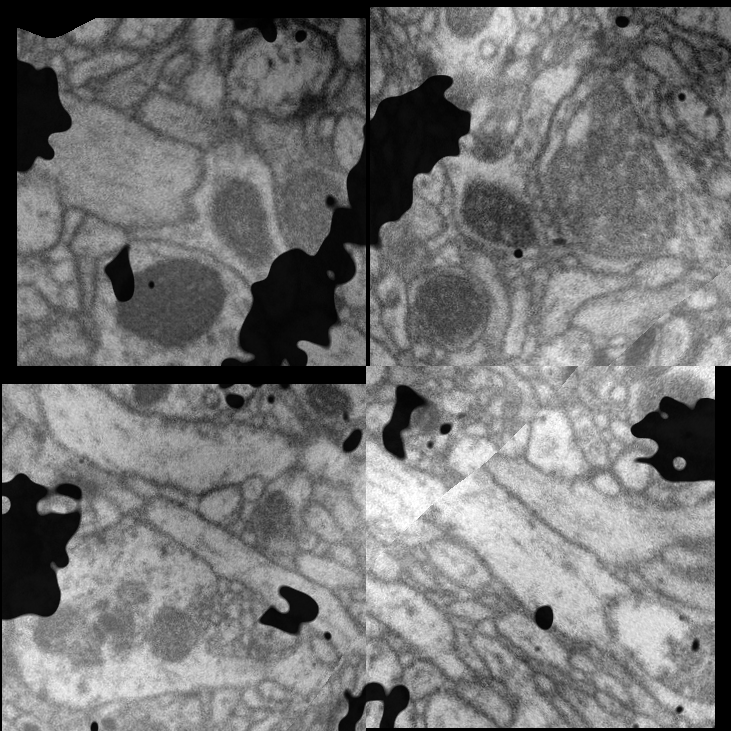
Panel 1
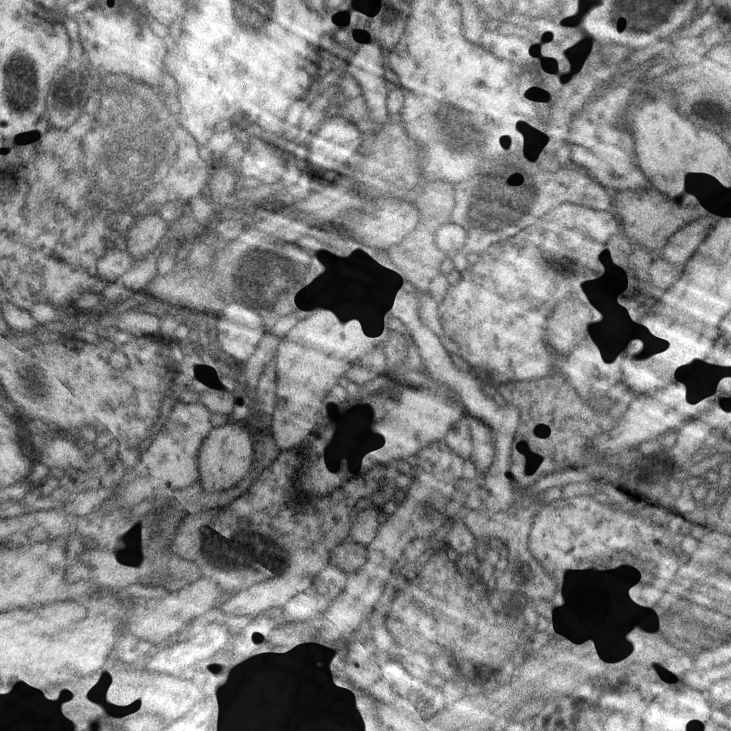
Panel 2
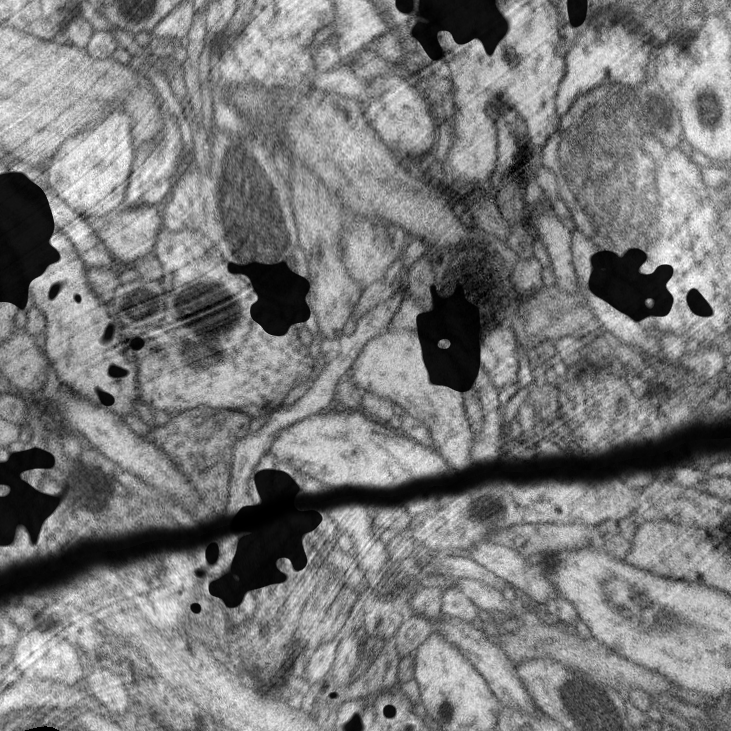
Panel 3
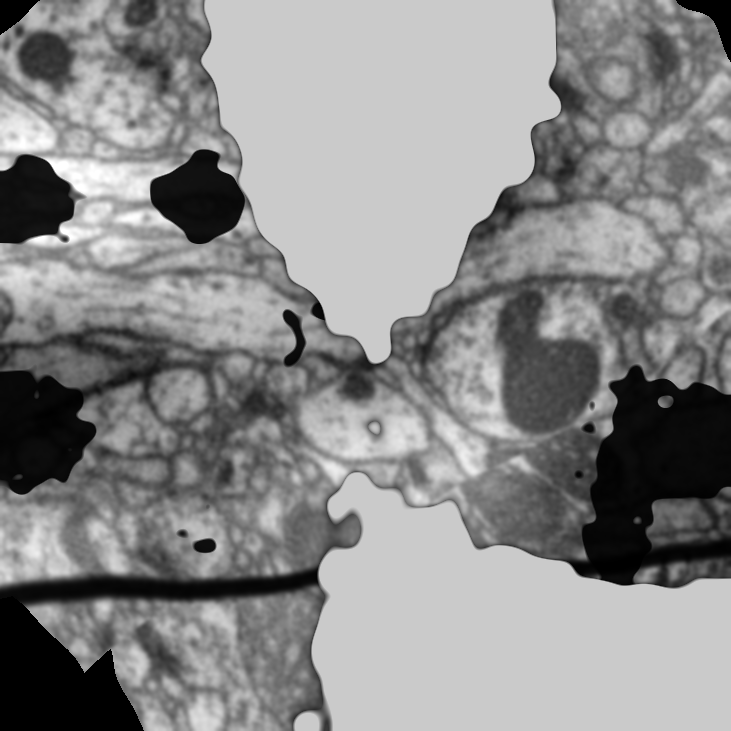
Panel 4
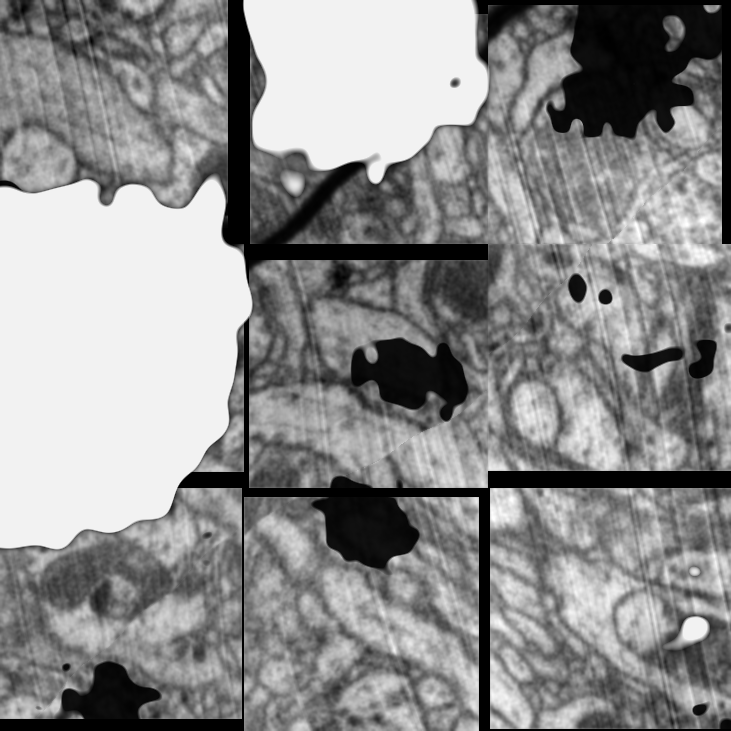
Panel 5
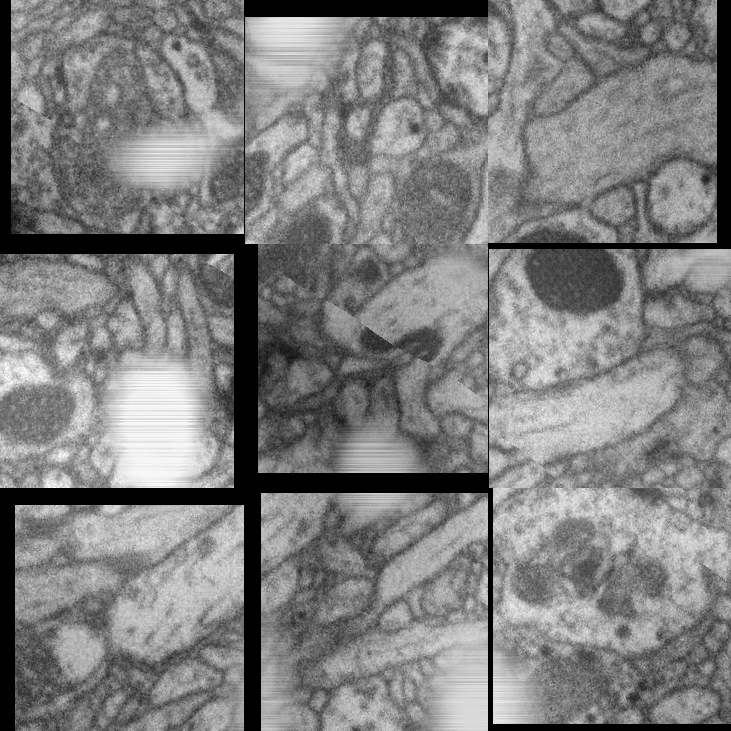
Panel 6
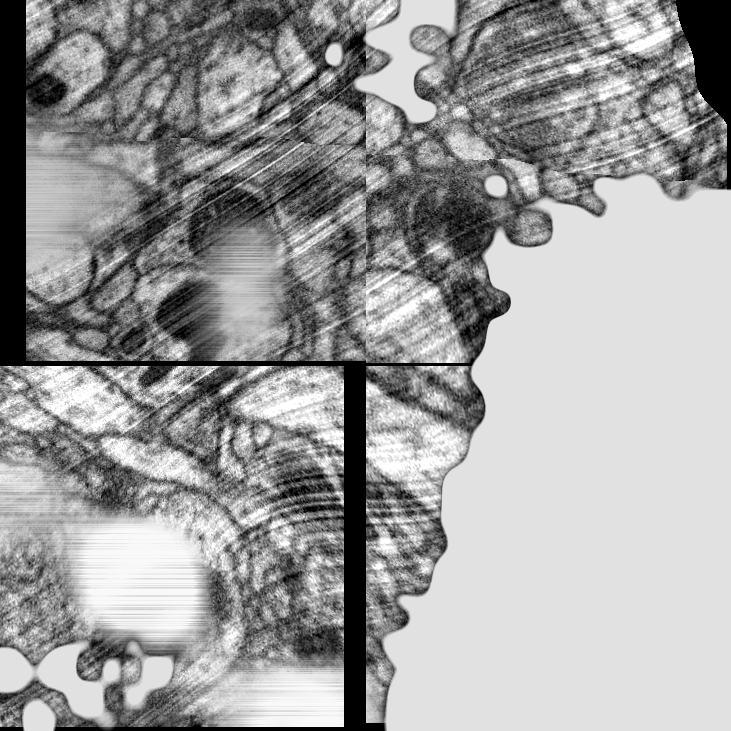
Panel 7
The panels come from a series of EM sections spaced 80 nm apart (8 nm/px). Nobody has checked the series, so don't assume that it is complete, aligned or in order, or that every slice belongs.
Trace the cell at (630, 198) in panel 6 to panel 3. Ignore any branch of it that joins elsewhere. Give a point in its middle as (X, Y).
(123, 235)

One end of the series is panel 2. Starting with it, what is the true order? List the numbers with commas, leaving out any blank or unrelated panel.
2, 3, 7, 5, 4, 1, 6

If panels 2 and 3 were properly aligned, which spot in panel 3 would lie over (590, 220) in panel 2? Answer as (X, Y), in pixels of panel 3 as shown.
(183, 249)

